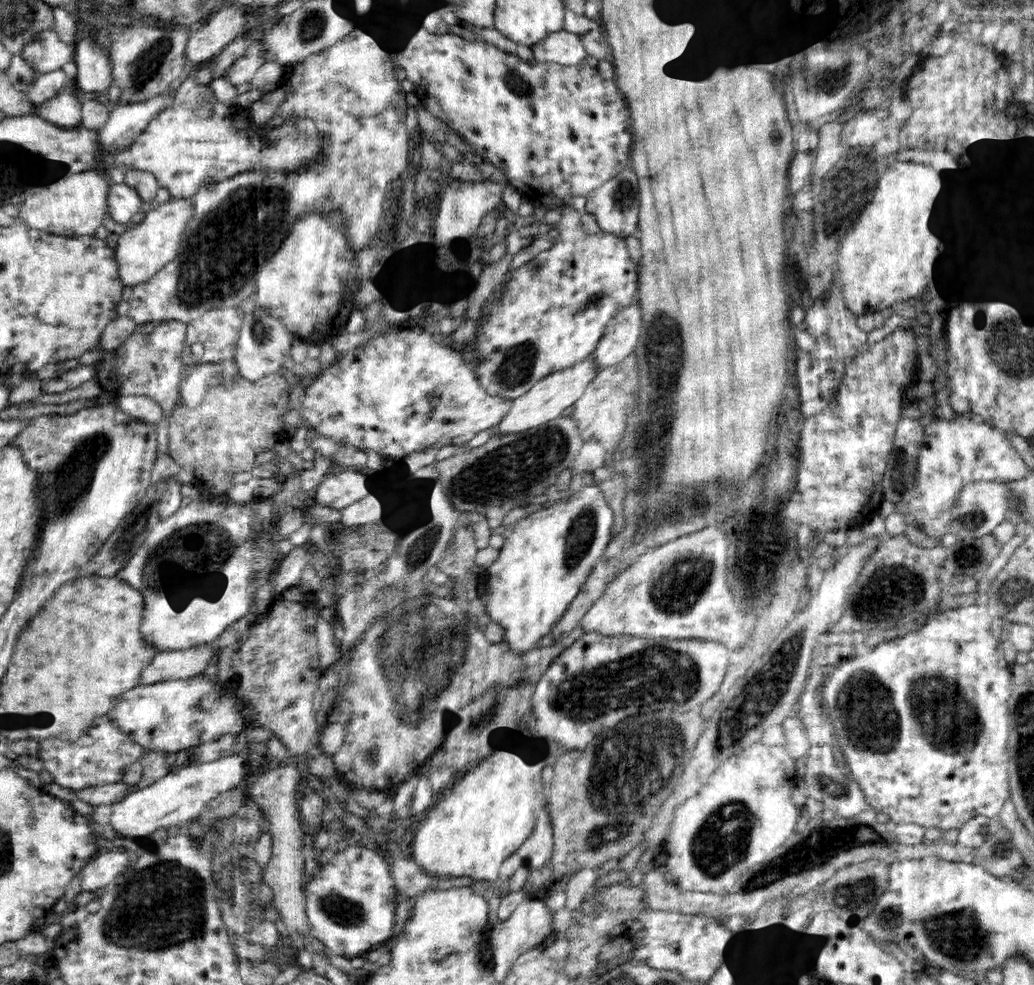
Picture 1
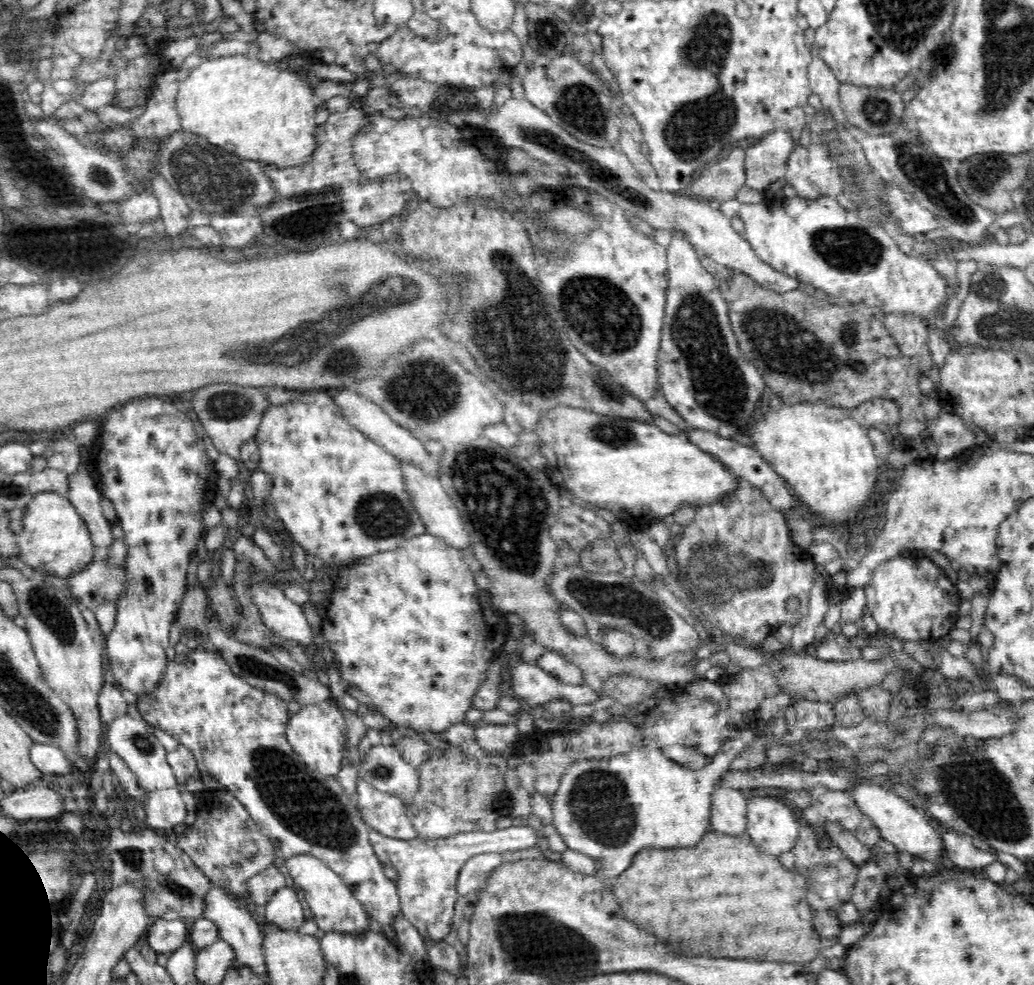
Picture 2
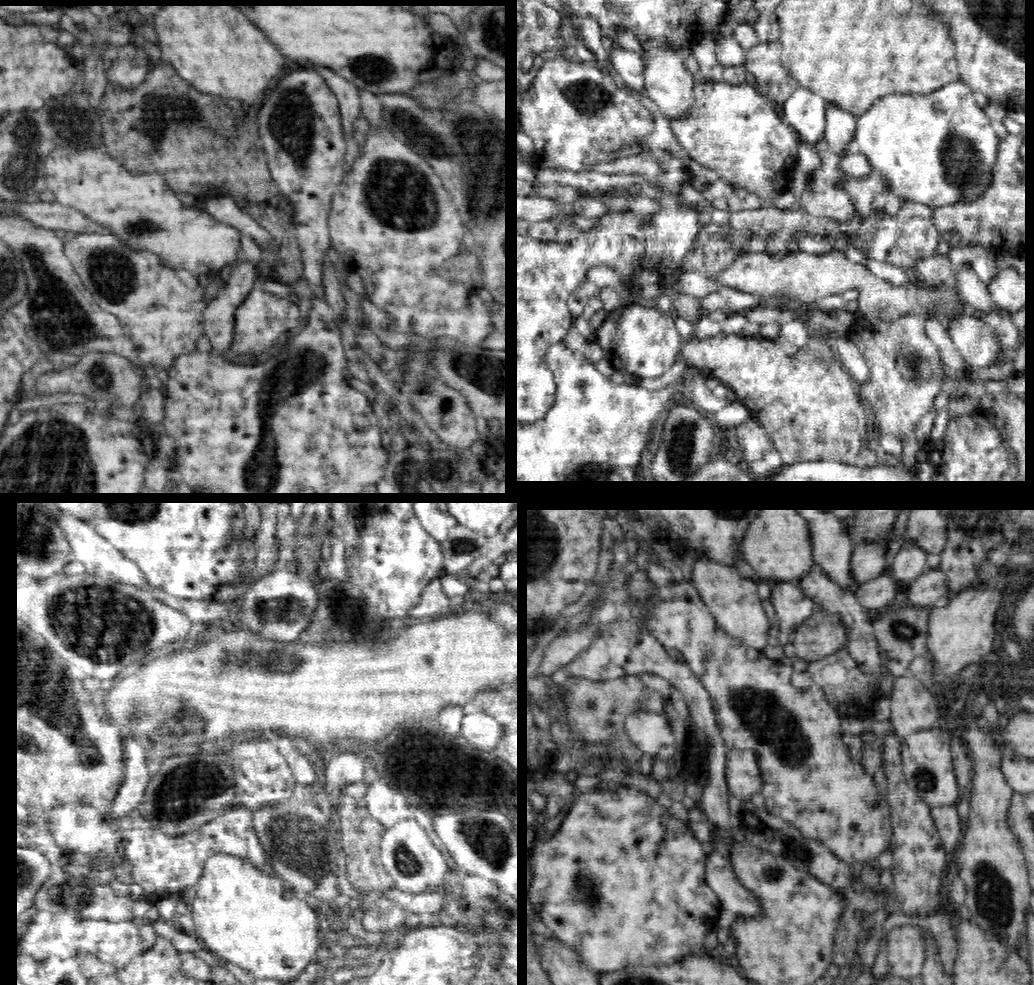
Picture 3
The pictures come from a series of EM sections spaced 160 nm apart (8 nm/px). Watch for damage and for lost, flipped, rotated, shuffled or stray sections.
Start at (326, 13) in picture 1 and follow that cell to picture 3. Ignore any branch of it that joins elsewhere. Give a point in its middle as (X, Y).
(927, 762)

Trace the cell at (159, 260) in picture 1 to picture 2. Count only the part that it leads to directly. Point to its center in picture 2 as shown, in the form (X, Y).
(334, 907)

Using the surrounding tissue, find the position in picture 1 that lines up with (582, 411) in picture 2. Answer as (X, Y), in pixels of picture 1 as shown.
(600, 551)

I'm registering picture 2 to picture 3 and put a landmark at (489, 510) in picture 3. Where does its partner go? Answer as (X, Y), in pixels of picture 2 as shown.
(52, 520)

